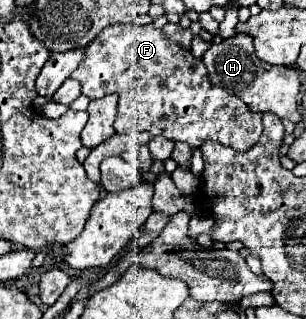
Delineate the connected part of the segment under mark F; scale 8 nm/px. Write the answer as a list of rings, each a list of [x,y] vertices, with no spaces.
[[[115,23],[105,27],[87,45],[85,57],[79,63],[73,79],[81,83],[81,93],[89,97],[89,101],[101,99],[111,93],[119,95],[117,116],[113,125],[117,133],[147,131],[149,135],[163,135],[169,141],[183,141],[191,147],[201,147],[205,141],[219,141],[221,145],[233,147],[235,151],[247,151],[259,141],[259,135],[263,131],[261,113],[249,111],[249,107],[233,93],[223,91],[221,87],[213,87],[201,59],[195,59],[189,49],[183,49],[175,41],[167,39],[163,31],[155,29],[153,25]]]

